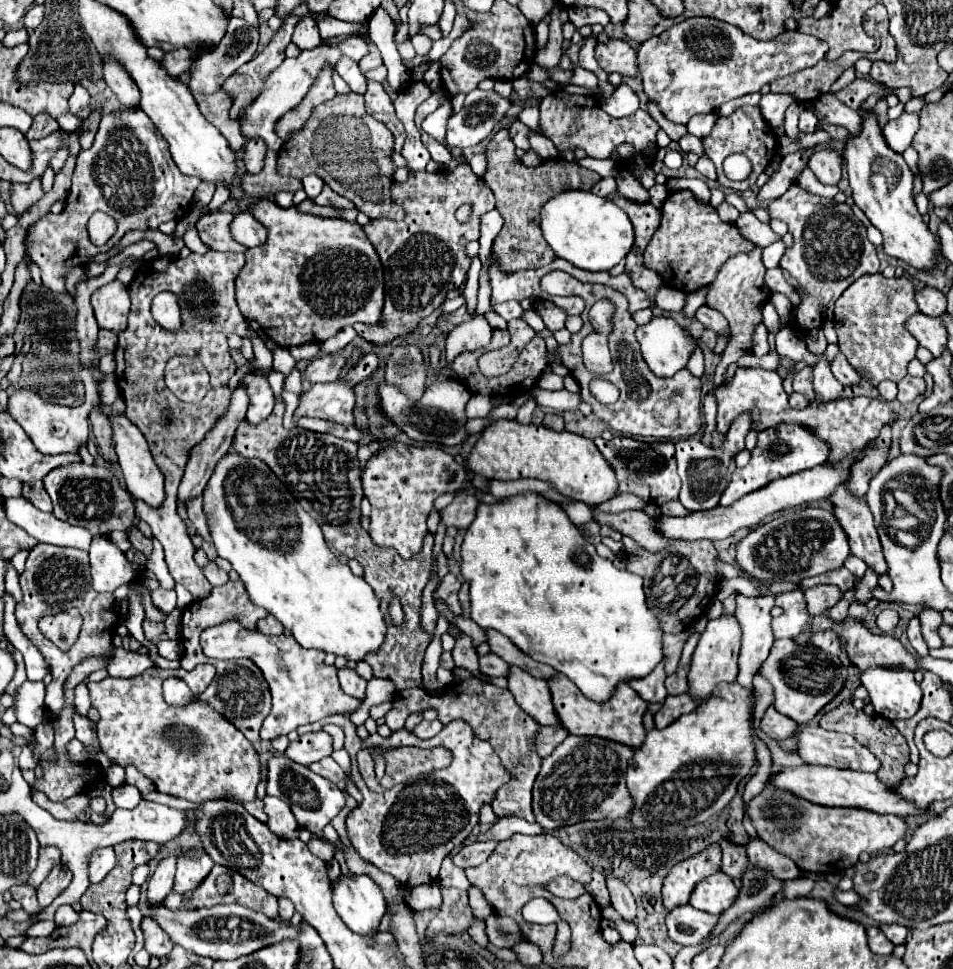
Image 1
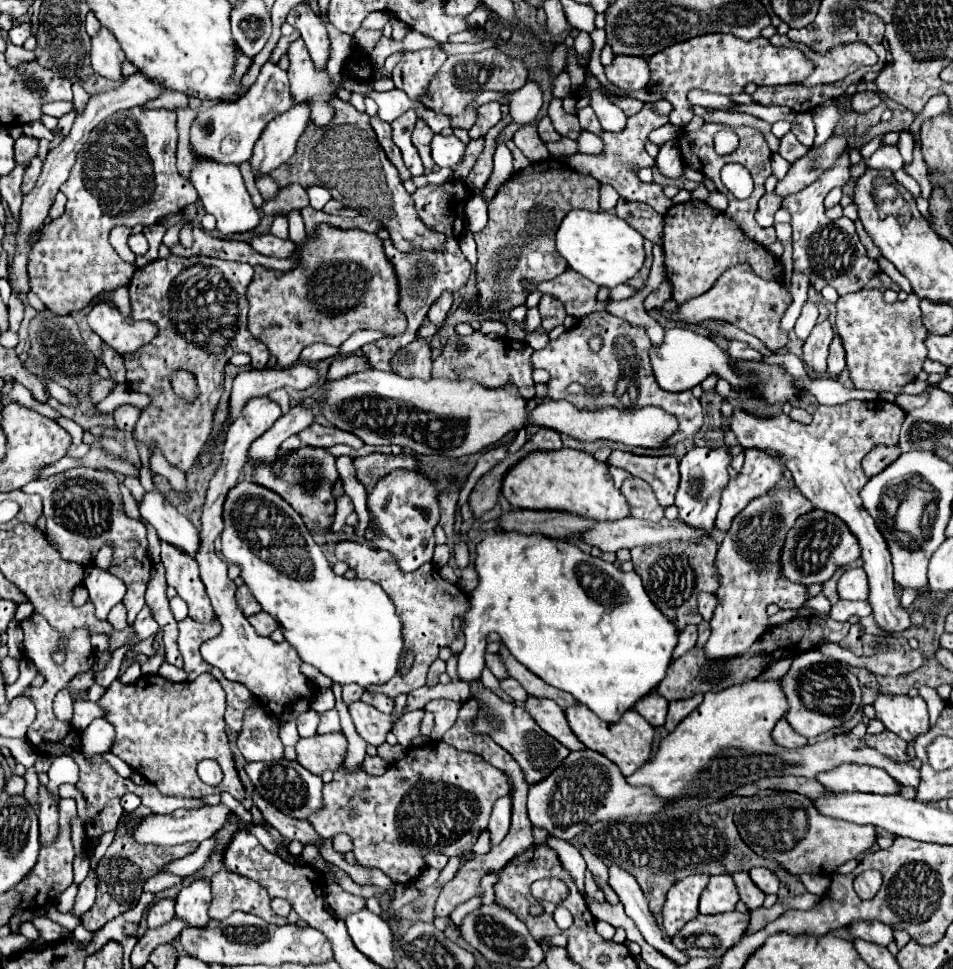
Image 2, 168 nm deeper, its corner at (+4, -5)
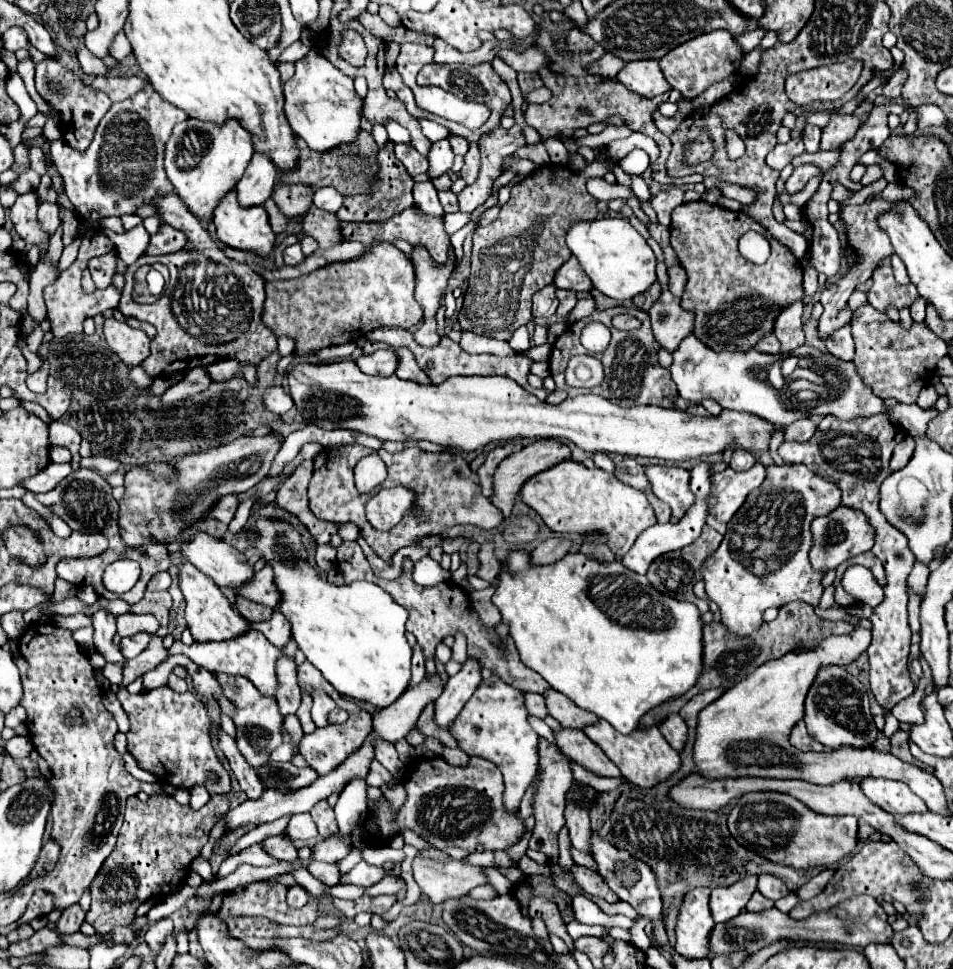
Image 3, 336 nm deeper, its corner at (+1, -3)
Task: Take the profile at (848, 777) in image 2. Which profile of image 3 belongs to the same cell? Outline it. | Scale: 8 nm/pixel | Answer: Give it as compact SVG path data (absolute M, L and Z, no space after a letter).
M863 778L861 782L863 794L891 814L923 814L927 812L927 804L909 790L907 784L887 778Z

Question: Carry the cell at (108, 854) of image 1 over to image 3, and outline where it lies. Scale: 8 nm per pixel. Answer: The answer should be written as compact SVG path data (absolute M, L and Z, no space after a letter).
M75 904L75 906L69 906L61 914L61 918L55 922L55 928L59 934L75 934L75 932L79 932L83 920L85 920L85 912L81 910L79 904Z

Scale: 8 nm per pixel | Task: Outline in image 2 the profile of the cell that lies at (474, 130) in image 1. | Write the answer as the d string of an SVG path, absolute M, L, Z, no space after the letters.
M454 134L448 138L434 138L432 140L432 158L440 168L456 166L466 152L466 144L458 140Z

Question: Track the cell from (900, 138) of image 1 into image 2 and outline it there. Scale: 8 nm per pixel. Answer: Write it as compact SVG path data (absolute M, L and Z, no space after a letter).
M882 144L868 160L866 160L868 168L874 170L900 170L904 166L902 156L898 152L898 144Z

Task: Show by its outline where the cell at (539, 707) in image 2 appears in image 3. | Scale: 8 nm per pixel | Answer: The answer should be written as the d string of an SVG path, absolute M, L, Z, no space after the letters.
M563 728L561 732L555 732L555 738L563 754L579 766L583 766L585 770L589 770L591 774L603 778L623 778L619 768L583 732Z

